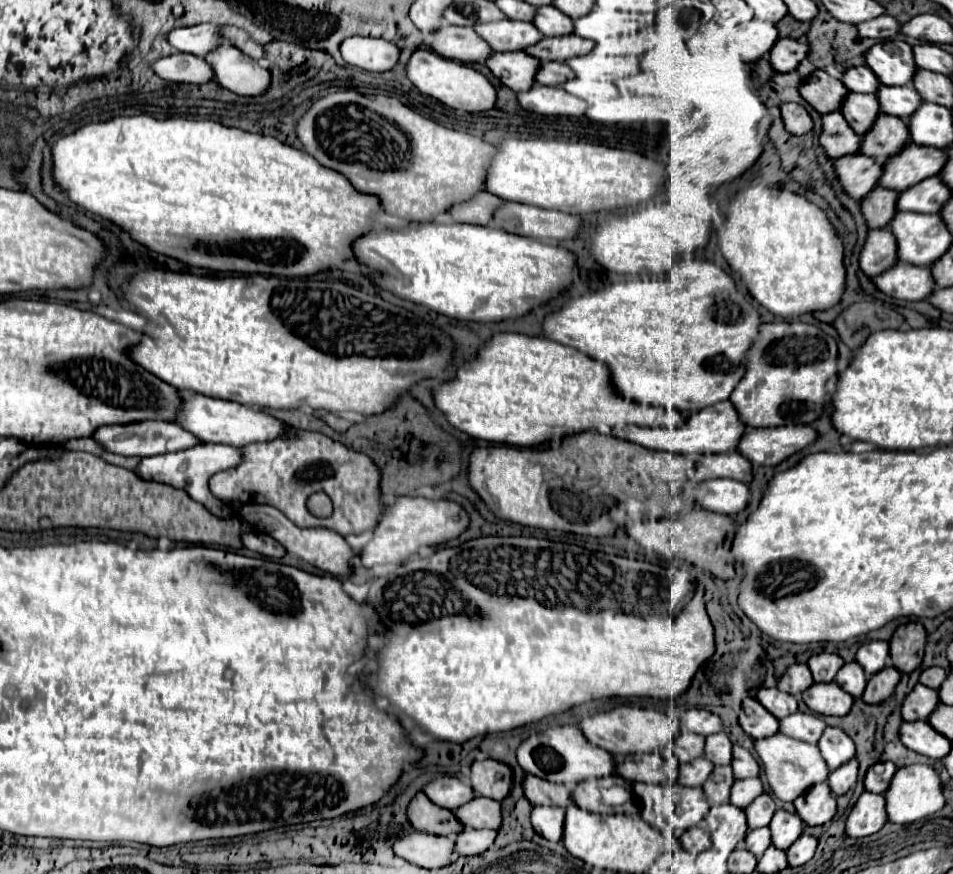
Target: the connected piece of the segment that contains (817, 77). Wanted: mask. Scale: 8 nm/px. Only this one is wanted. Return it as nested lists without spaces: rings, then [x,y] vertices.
[[[811,73],[807,81],[803,81],[803,85],[799,87],[801,99],[819,113],[837,111],[847,93],[849,91],[843,87],[843,83],[829,77],[827,73]]]

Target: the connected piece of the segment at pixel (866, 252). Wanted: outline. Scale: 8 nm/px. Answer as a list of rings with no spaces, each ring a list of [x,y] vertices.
[[[871,229],[865,237],[863,249],[857,257],[859,269],[865,275],[877,275],[889,269],[897,259],[895,253],[895,239],[889,229]]]

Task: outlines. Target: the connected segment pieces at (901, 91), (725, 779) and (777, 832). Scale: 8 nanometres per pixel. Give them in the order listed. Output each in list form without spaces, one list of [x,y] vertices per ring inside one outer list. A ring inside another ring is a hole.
[[[911,85],[905,87],[885,87],[881,89],[881,93],[875,93],[877,101],[881,101],[881,111],[895,115],[895,117],[909,117],[923,101],[919,97],[919,93],[915,89],[911,89]]]
[[[721,765],[721,767],[713,769],[713,773],[709,775],[709,781],[705,781],[705,785],[703,785],[709,805],[719,805],[719,803],[729,801],[729,789],[731,789],[733,779],[735,777],[733,777],[729,765]]]
[[[777,809],[773,821],[769,823],[769,829],[771,829],[773,845],[777,849],[787,849],[803,833],[803,829],[799,831],[799,815],[787,813],[785,809]]]

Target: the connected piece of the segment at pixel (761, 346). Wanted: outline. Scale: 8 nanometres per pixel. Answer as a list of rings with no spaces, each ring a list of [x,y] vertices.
[[[761,323],[753,345],[747,349],[745,377],[729,395],[747,427],[779,427],[809,423],[823,413],[825,381],[837,375],[837,339],[807,323]]]

